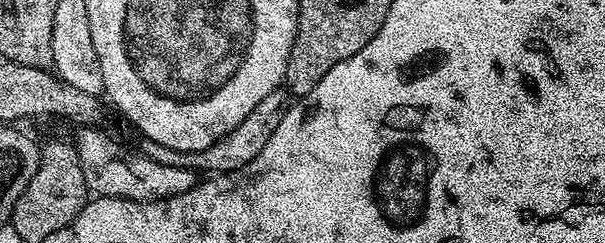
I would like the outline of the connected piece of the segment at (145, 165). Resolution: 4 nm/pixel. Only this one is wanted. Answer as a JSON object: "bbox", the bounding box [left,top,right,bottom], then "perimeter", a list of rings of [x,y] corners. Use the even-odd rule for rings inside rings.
{"bbox":[76,126,200,200],"perimeter":[[[82,126],[77,129],[76,147],[80,166],[84,170],[84,182],[94,196],[108,198],[124,198],[125,200],[163,200],[176,194],[184,194],[184,190],[192,190],[199,183],[200,176],[193,167],[185,163],[180,166],[164,166],[163,163],[152,162],[137,150],[125,148],[117,144],[112,137],[98,126]]]}

